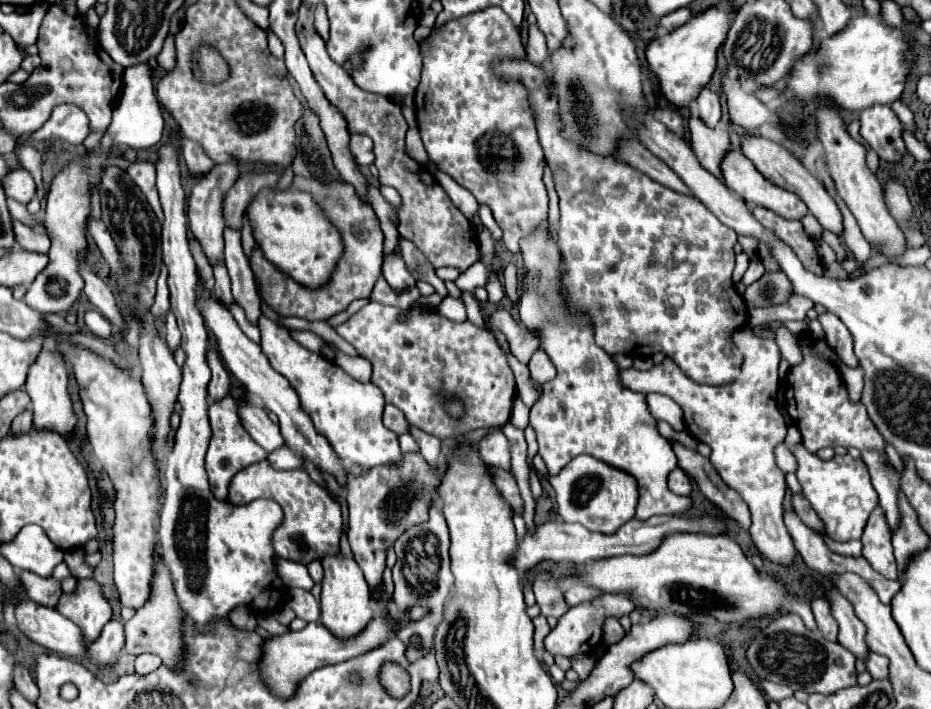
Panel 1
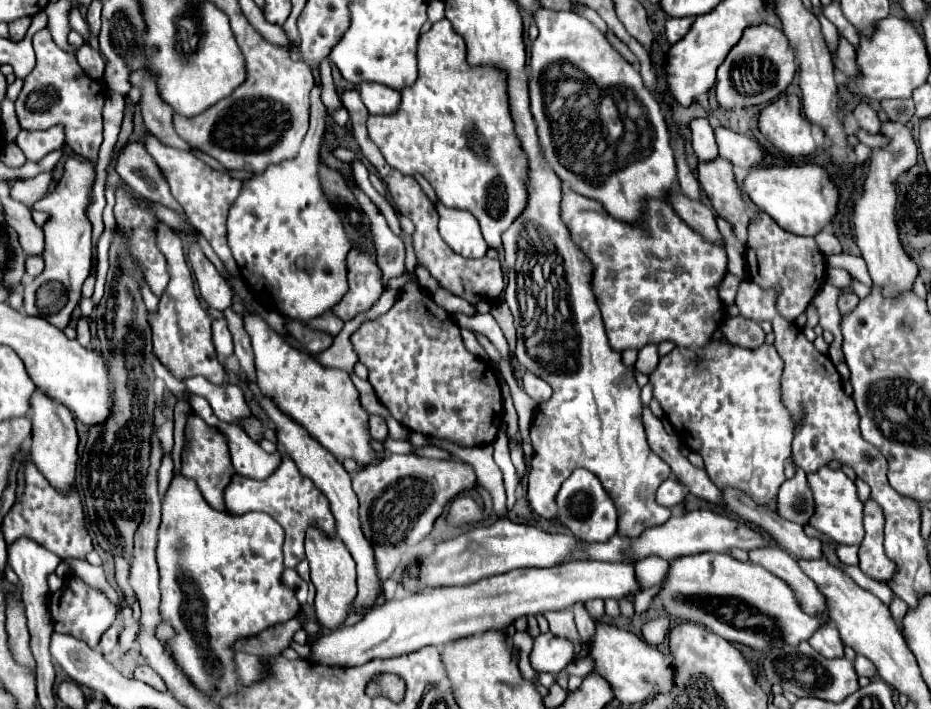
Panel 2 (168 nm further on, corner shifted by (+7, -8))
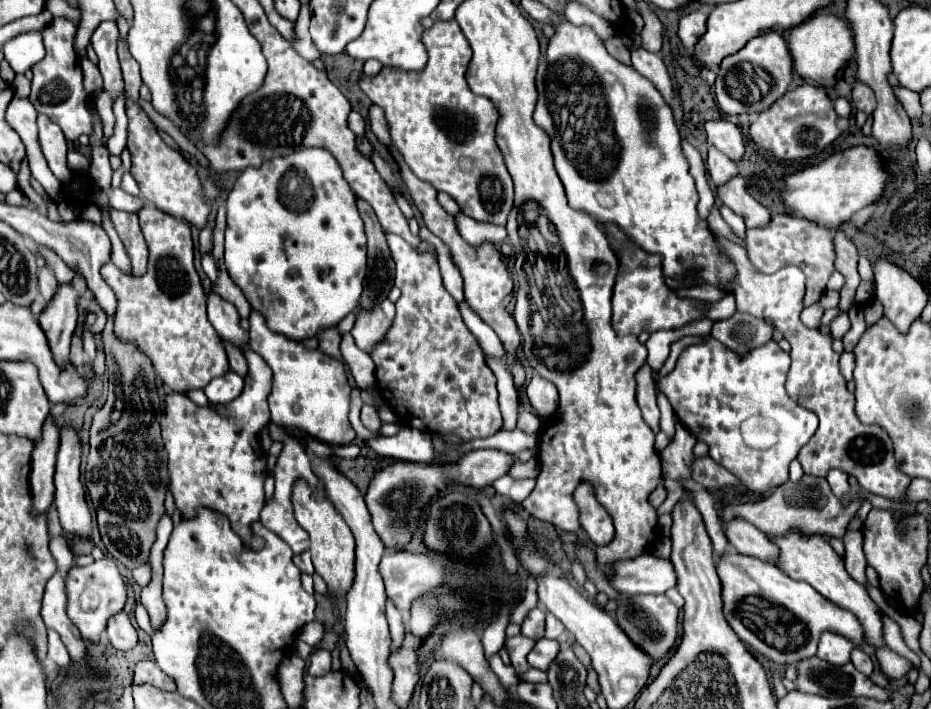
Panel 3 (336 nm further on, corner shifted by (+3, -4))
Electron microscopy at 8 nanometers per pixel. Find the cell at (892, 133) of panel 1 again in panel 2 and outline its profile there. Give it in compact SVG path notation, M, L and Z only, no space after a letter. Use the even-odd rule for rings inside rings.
M861 102L855 110L853 110L853 116L857 118L859 126L871 134L877 134L879 128L881 128L881 120L875 112L875 108L871 108L867 102Z

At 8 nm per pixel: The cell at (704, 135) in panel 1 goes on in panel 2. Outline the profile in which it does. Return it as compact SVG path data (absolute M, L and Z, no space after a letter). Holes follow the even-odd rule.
M717 158L713 162L707 162L705 166L699 164L697 178L701 182L703 192L707 194L711 206L715 212L729 220L735 226L735 234L741 242L747 238L747 226L751 218L745 210L745 200L739 190L739 184L733 174L731 162L725 162L723 158Z

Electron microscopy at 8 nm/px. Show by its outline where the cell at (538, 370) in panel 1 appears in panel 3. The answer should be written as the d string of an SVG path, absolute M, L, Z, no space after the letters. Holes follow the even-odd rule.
M537 374L531 378L531 382L527 386L527 396L529 396L533 410L539 416L553 414L553 410L557 410L557 404L559 404L557 388L551 382L545 382L545 378L541 378Z

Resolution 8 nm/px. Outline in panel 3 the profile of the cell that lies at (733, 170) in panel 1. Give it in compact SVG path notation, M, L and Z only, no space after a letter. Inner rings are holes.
M857 146L837 152L819 164L787 174L783 178L785 188L781 188L779 194L783 204L791 210L791 214L805 218L809 222L817 222L819 226L825 228L839 228L857 210L879 200L885 182L887 182L887 174L883 170L879 154L873 148Z

